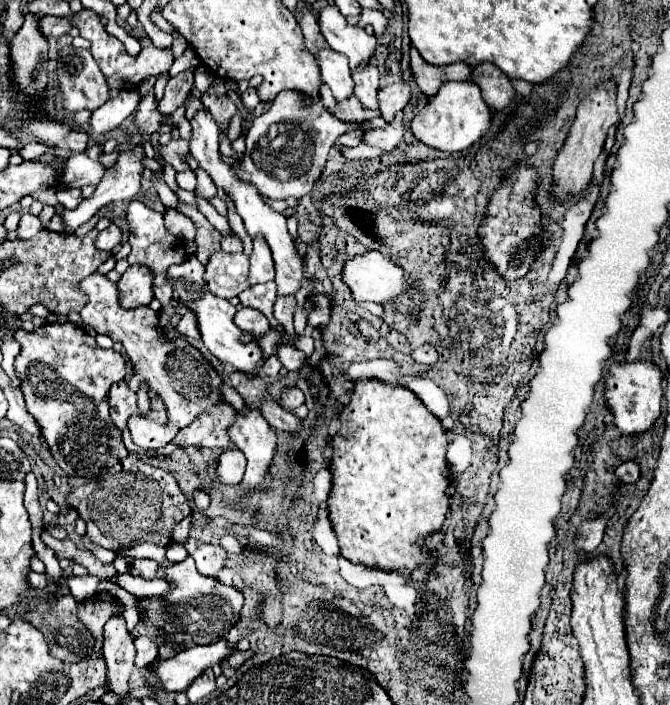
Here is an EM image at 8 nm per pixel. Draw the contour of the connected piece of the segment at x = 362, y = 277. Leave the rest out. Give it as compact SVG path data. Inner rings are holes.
M365 251L363 255L357 255L353 259L347 259L343 265L341 281L351 289L351 295L355 301L373 301L373 303L385 303L393 297L405 293L409 285L403 279L403 269L385 259L379 251Z

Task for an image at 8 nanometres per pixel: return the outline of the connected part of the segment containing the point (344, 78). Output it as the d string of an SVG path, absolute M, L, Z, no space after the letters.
M323 45L317 51L317 61L319 61L319 71L321 79L331 87L333 97L337 101L347 99L353 95L353 79L351 79L351 67L345 59L345 55L333 51L331 47Z

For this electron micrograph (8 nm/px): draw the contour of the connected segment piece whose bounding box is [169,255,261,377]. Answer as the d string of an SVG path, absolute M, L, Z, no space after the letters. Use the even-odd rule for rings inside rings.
M195 255L185 259L185 263L179 263L177 267L169 267L169 281L173 283L173 299L195 313L197 327L199 327L199 333L201 333L201 341L219 361L229 363L237 371L243 371L249 377L253 377L253 371L255 371L255 367L261 359L259 343L257 341L253 341L253 343L241 343L239 341L241 331L233 323L237 309L227 299L215 297L209 291L209 287L203 281L203 273L205 273L205 267L203 267L203 263L199 263L199 259Z

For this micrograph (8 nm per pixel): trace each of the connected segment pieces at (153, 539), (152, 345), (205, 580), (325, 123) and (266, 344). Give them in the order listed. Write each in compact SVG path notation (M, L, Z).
M129 453L121 463L113 465L103 479L73 489L67 493L65 501L77 509L79 517L87 523L87 537L111 551L133 547L137 543L167 547L171 543L173 525L191 515L187 497L173 475L141 461L137 453Z
M93 273L81 281L81 291L87 295L87 305L79 311L85 325L93 327L97 333L109 335L113 341L123 343L125 353L129 355L135 375L129 381L129 387L137 391L137 387L145 381L149 385L149 391L163 397L167 405L168 423L159 425L147 417L131 415L127 419L127 429L131 433L131 439L137 447L145 451L155 451L165 447L175 439L175 435L189 425L197 413L221 403L221 377L217 371L201 357L201 353L191 347L183 337L175 337L169 331L161 329L159 315L149 307L137 307L137 309L121 309L117 299L117 287L111 283L105 275Z
M187 557L181 563L169 565L165 569L163 579L169 583L171 589L167 595L137 599L137 611L139 615L145 615L145 619L141 617L139 623L135 625L135 631L131 631L133 639L145 635L157 645L167 645L167 643L209 645L209 643L217 643L239 621L243 595L235 587L225 587L217 579L201 575L195 569L191 557Z
M281 91L277 99L269 105L269 109L253 121L245 143L245 155L233 163L233 171L237 171L237 179L245 179L245 183L253 183L263 195L273 199L287 199L295 197L301 199L319 179L325 169L325 161L329 149L333 147L335 139L351 129L375 129L383 127L385 119L375 117L365 123L347 123L331 115L321 99L309 99L299 91Z
M273 327L259 339L259 343L261 343L261 349L267 353L267 357L271 355L271 347L275 347L275 343L281 343L283 341L283 337L285 337L285 333L279 333L279 331L275 331Z

